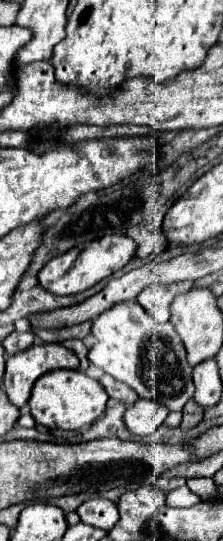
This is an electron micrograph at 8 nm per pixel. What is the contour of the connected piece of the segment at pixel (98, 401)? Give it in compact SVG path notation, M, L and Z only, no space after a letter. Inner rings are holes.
M57 369L45 373L45 377L39 377L33 385L29 407L31 415L39 425L45 425L49 429L63 429L63 431L75 431L83 425L91 425L107 405L107 393L101 387L99 381L87 377L83 371L69 371L69 369Z

